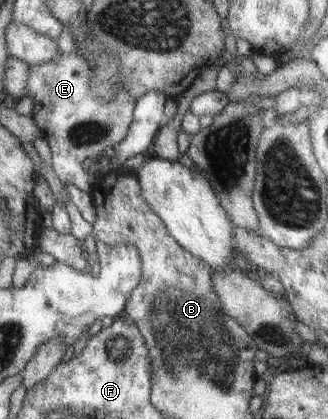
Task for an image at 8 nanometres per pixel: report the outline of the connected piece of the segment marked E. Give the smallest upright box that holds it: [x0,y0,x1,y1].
[25,51,136,184]

